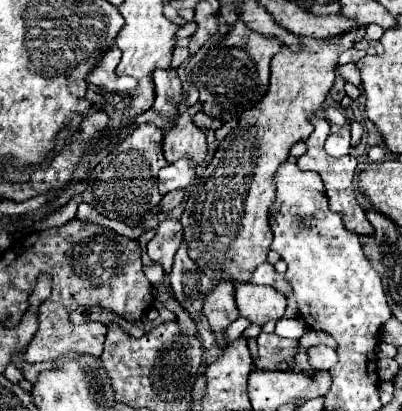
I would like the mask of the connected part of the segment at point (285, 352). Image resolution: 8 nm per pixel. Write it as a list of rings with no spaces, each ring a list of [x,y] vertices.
[[[262,332],[258,336],[258,356],[254,358],[254,368],[278,370],[280,364],[292,364],[292,360],[296,358],[296,350],[298,340]]]

